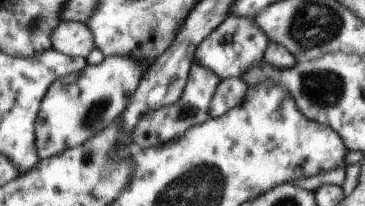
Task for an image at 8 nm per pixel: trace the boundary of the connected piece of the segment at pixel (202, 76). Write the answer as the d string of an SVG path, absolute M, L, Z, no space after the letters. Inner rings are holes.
M192 59L190 71L185 85L185 93L182 94L180 101L173 105L167 105L160 109L148 111L142 115L132 131L134 146L137 148L148 149L149 147L160 147L164 143L178 139L182 132L188 131L191 127L203 124L210 118L210 103L214 92L221 82L218 75L206 67L202 67L196 59Z

